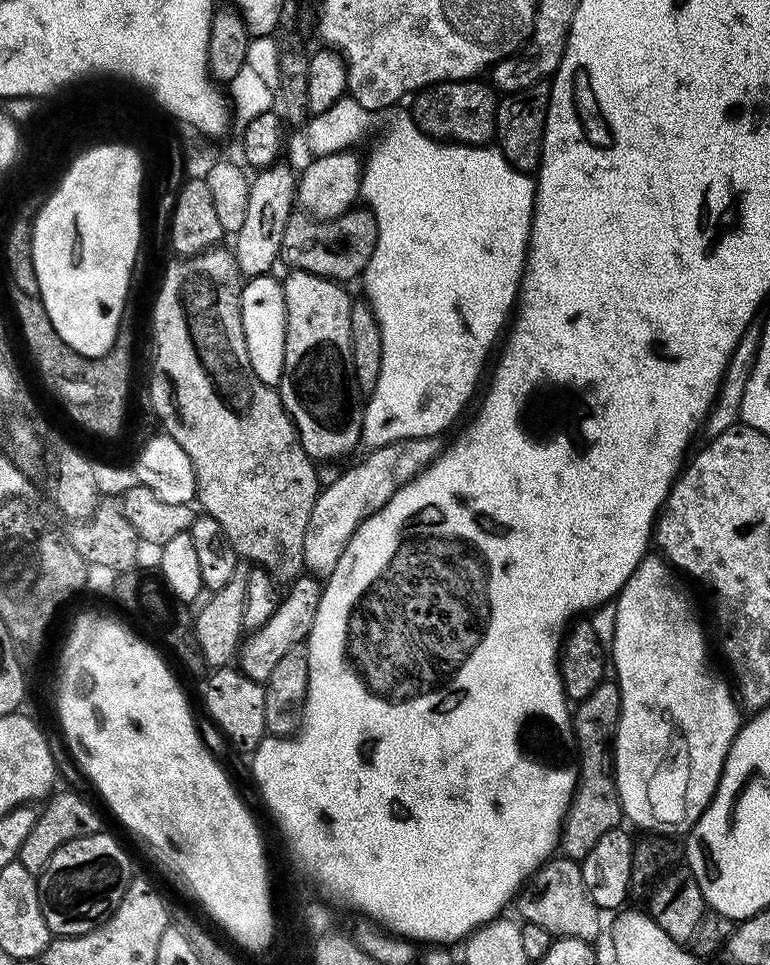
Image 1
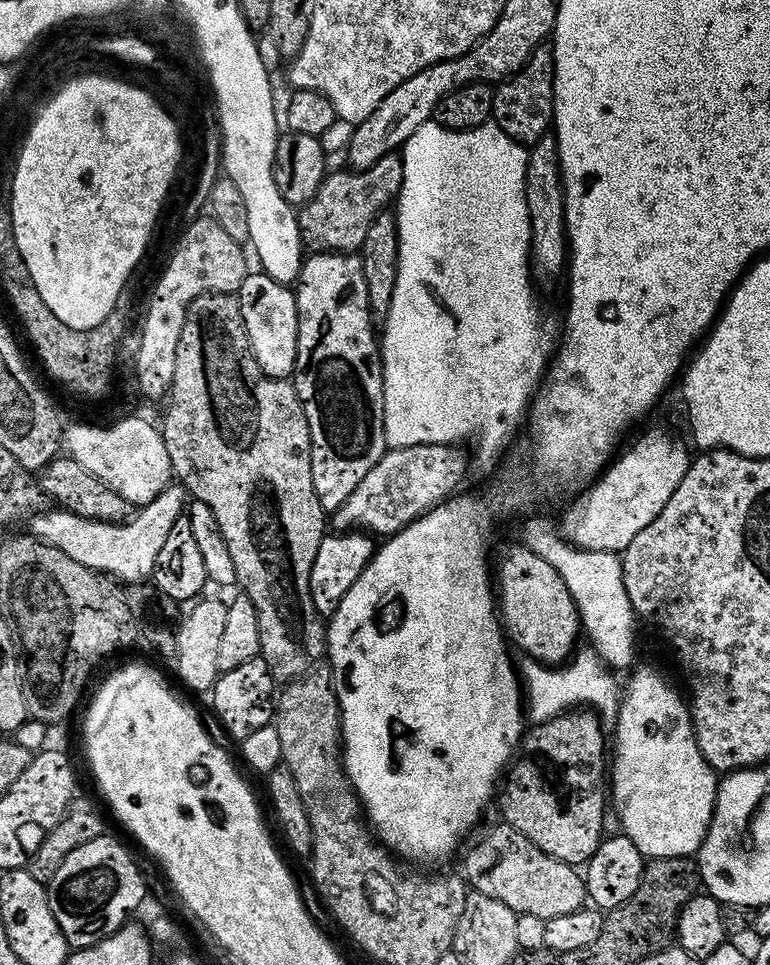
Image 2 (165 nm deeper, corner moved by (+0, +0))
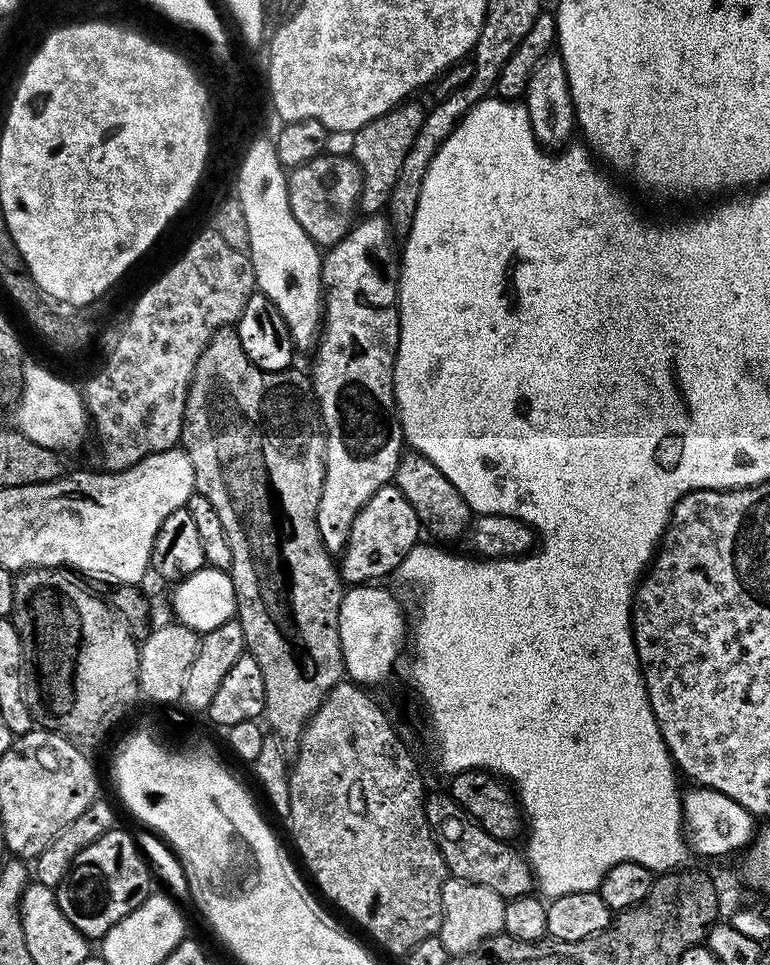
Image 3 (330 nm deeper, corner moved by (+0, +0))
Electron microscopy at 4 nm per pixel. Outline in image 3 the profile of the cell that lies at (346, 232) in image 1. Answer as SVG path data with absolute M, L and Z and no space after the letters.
M409 98L390 109L386 114L366 122L357 132L351 133L352 149L350 155L360 168L362 186L360 187L359 211L364 214L376 214L387 205L390 190L394 190L394 182L398 178L398 170L402 166L402 158L406 158L406 150L414 146L414 138L418 130L422 130L422 122L426 108Z

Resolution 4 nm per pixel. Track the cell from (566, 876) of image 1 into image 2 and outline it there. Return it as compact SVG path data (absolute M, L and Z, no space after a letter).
M497 822L477 844L469 846L468 853L464 856L462 875L471 891L486 894L486 898L498 898L498 902L510 906L510 910L524 918L543 921L562 918L562 914L574 914L586 904L584 878L573 865L538 850L538 846L534 846L526 834L518 834L518 830L514 830L511 824L503 822Z

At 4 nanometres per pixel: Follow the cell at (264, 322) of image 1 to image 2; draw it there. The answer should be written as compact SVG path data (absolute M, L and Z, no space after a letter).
M252 270L245 276L238 295L246 338L258 366L267 376L279 380L291 377L298 342L295 291L289 285L280 284L270 278L262 270Z

